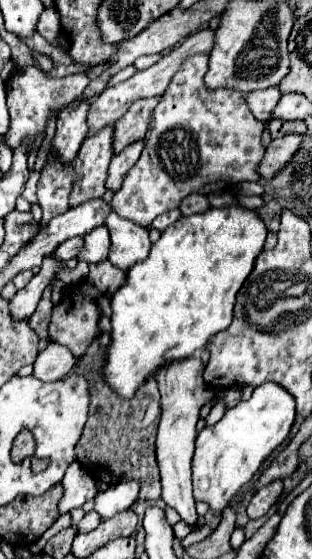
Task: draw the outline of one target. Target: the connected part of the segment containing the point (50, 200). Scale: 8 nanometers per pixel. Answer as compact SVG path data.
M51 162L41 170L41 180L37 190L39 206L43 208L41 226L47 226L47 220L69 210L69 194L73 180L75 180L73 164L63 166L59 162Z

